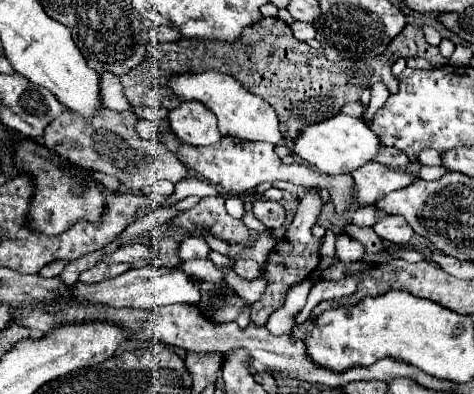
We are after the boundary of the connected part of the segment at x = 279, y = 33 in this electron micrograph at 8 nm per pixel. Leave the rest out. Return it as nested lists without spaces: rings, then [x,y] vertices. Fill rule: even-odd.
[[[262,18],[260,22],[248,26],[240,38],[234,42],[222,40],[200,40],[200,38],[184,38],[180,42],[152,42],[148,44],[148,54],[130,74],[122,76],[124,96],[132,106],[148,106],[148,108],[176,108],[180,102],[174,98],[172,90],[166,88],[166,76],[176,72],[202,72],[202,70],[218,70],[222,74],[234,76],[246,90],[264,98],[280,120],[282,138],[294,140],[302,126],[310,126],[314,122],[322,122],[330,116],[336,116],[340,108],[348,102],[360,100],[360,94],[376,82],[384,82],[390,94],[396,92],[396,76],[392,74],[392,64],[398,58],[422,57],[433,68],[446,65],[439,48],[426,44],[422,26],[408,22],[398,38],[386,48],[386,54],[378,58],[370,58],[366,62],[330,62],[322,54],[322,50],[314,50],[304,42],[298,42],[290,34],[290,26],[280,18]]]

